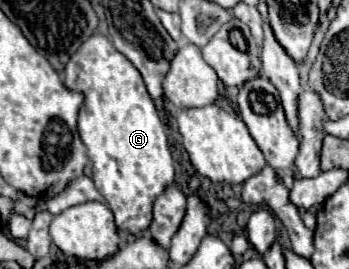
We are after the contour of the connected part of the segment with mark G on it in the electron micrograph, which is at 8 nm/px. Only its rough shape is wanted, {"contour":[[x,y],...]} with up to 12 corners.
{"contour":[[104,35],[70,57],[92,181],[134,237],[176,181],[138,69]]}

